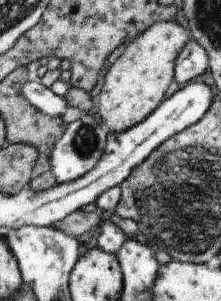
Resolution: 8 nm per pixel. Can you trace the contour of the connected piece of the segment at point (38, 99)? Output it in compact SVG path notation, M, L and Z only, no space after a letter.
M29 81L22 85L20 93L30 103L50 117L63 117L68 108L68 101L65 96L54 94L50 88L42 85L39 81Z

